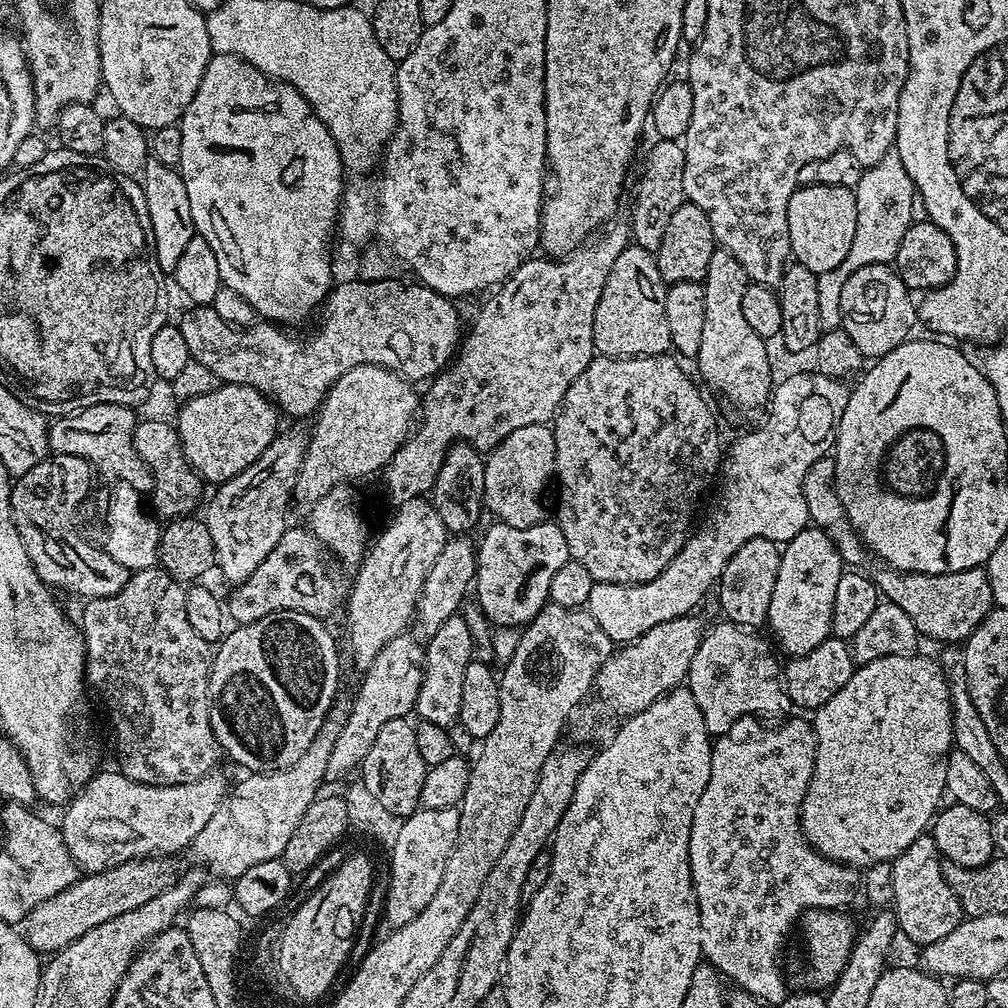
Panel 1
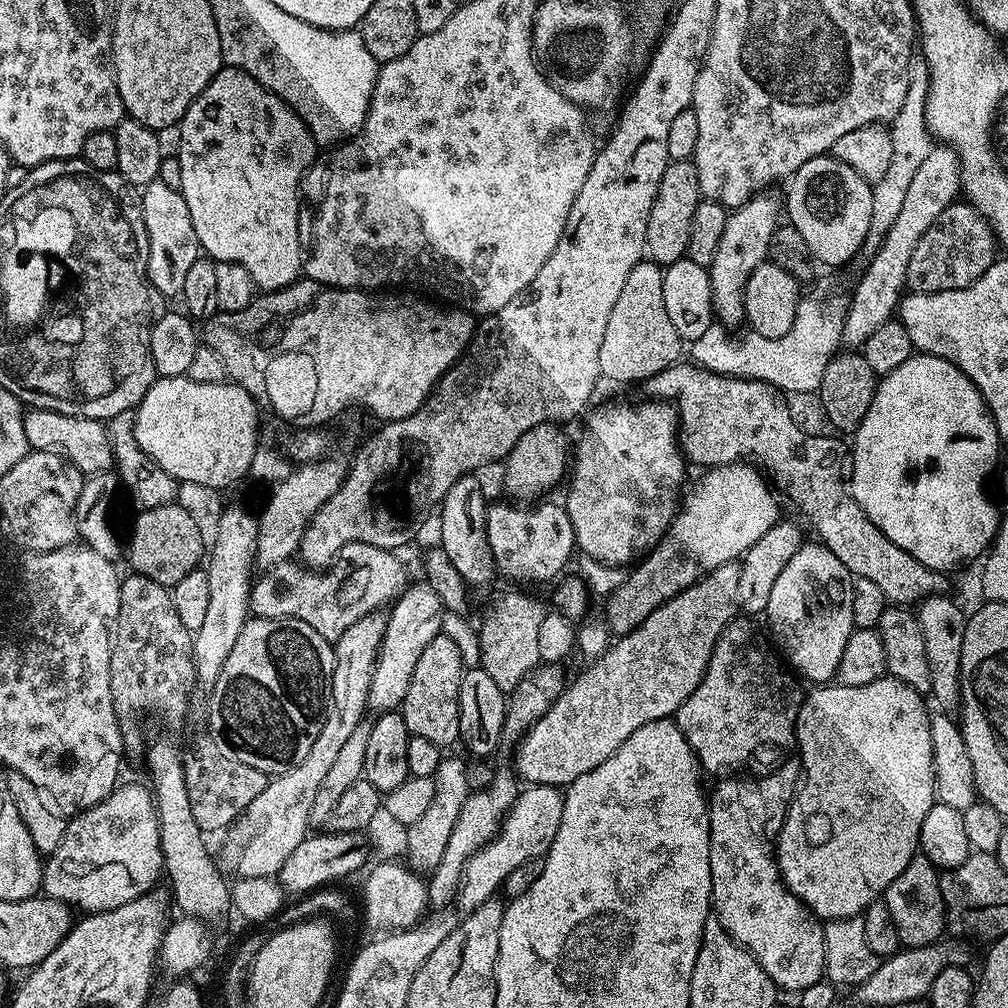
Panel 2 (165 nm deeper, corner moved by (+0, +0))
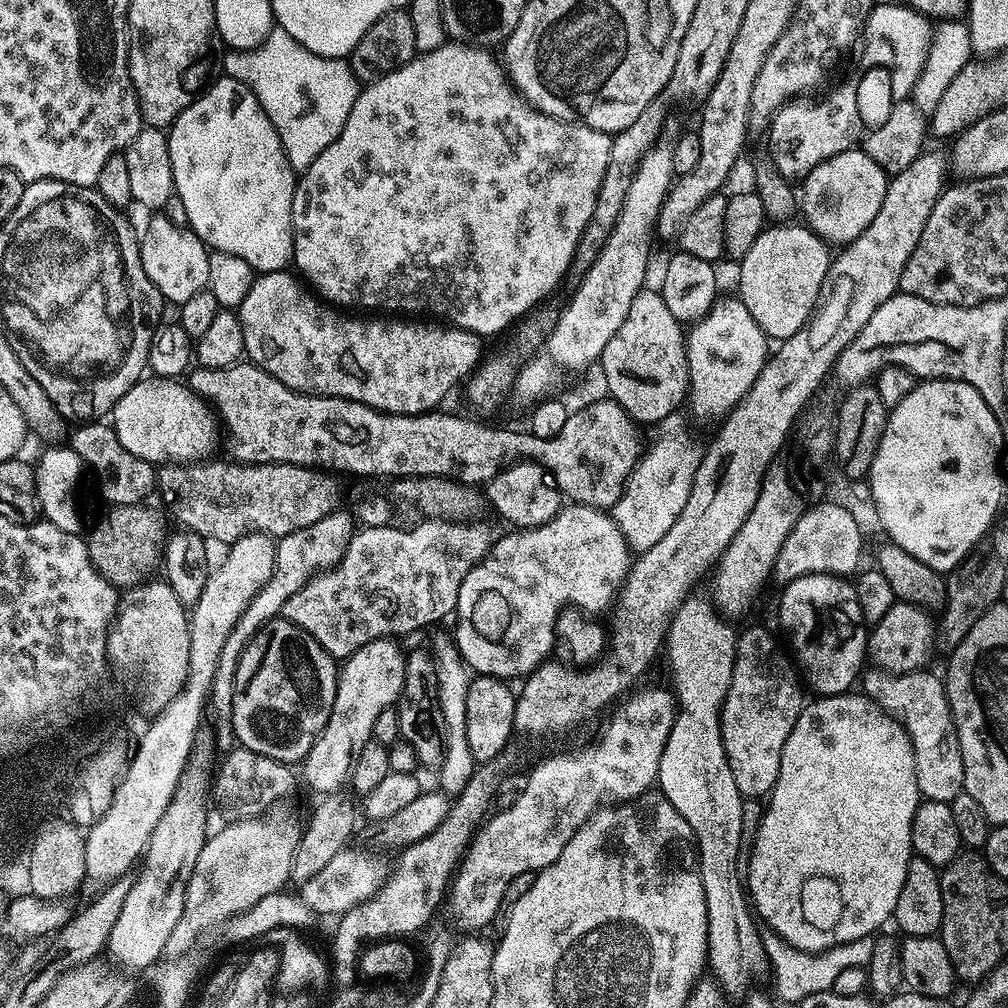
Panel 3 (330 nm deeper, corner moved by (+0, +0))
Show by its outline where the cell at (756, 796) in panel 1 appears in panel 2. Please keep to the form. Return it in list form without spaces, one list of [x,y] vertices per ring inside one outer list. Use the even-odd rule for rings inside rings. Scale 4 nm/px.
[[[788,758],[779,766],[773,767],[772,771],[767,776],[759,778],[751,778],[752,780],[736,780],[740,778],[724,778],[719,781],[720,784],[706,800],[706,807],[708,810],[708,821],[710,822],[710,878],[712,879],[712,903],[710,905],[711,911],[714,913],[714,918],[726,930],[726,934],[732,940],[736,940],[742,947],[748,951],[756,961],[760,964],[760,969],[763,970],[769,978],[772,979],[773,984],[777,989],[784,988],[792,994],[798,994],[802,990],[806,990],[806,986],[814,986],[819,980],[825,979],[825,964],[826,950],[824,949],[824,929],[821,921],[809,912],[808,908],[802,901],[796,897],[794,893],[786,885],[784,879],[780,876],[780,868],[776,864],[774,855],[774,836],[768,831],[771,830],[772,824],[779,826],[784,823],[784,816],[788,812],[788,806],[792,802],[793,796],[798,791],[798,785],[802,779],[802,769],[795,759]]]

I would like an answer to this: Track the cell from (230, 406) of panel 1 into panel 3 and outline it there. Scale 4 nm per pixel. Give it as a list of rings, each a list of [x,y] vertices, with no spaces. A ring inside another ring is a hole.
[[[149,375],[137,380],[112,407],[110,423],[130,454],[154,466],[193,466],[207,461],[216,448],[218,416],[213,405],[176,378]]]

